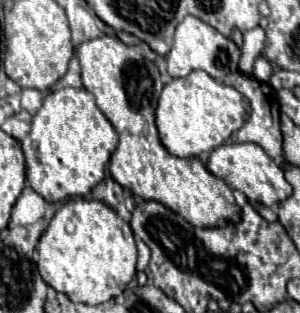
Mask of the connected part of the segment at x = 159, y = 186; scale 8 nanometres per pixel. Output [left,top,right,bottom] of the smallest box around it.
[76,35,240,227]

